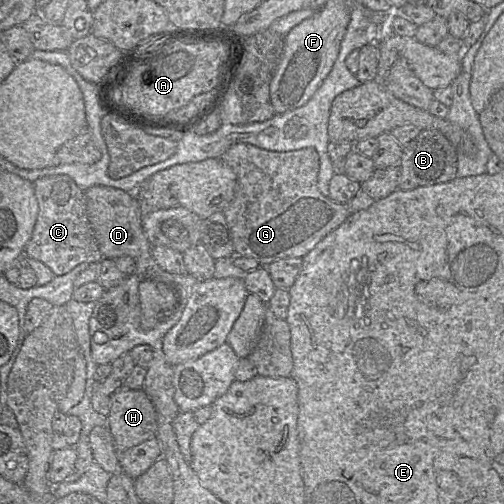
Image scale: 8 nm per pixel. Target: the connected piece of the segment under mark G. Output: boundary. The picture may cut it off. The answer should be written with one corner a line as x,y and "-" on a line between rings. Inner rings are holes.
238,143
232,145
220,158
237,176
235,196
223,211
236,256
253,258
260,266
267,266
284,258
303,258
323,237
340,226
350,215
347,205
334,202
319,191
317,182
320,160
315,148
274,152
251,144

